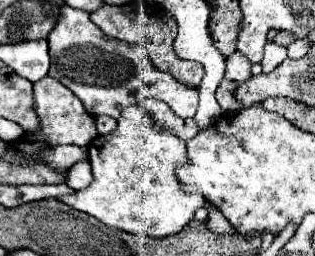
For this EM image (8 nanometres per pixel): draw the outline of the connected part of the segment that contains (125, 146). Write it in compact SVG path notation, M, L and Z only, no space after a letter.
M139 104L125 108L117 120L117 128L107 136L97 136L87 148L95 180L85 190L79 190L71 196L63 196L59 200L69 204L71 208L77 208L79 212L95 216L97 220L101 220L111 228L131 232L137 236L165 238L181 232L183 226L195 216L195 212L207 204L199 194L185 194L179 188L179 180L175 180L175 164L185 162L185 142L173 132L159 128L153 116L145 112L145 108Z

